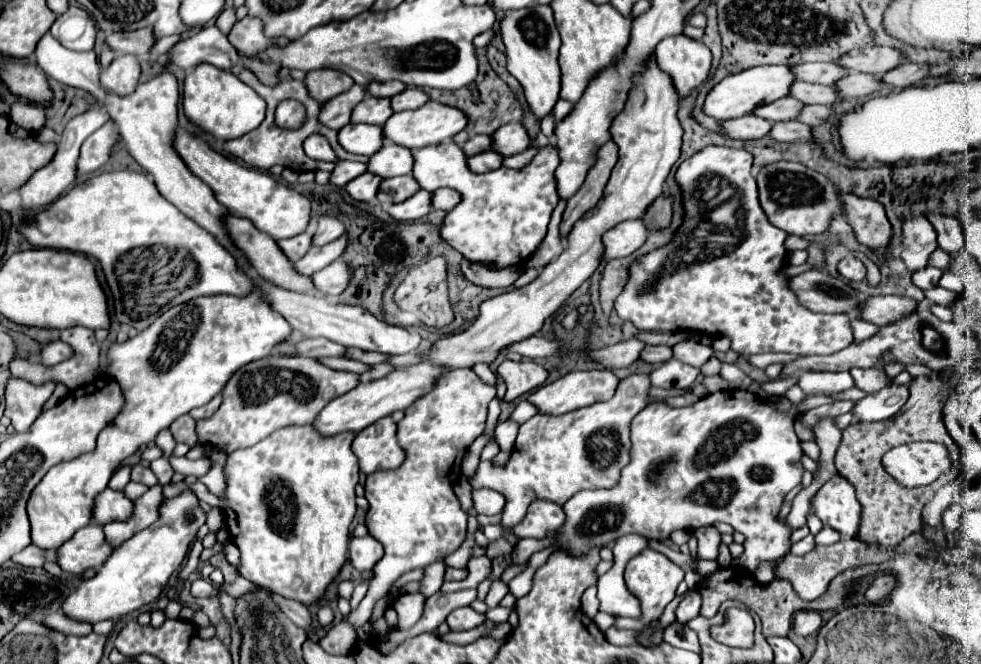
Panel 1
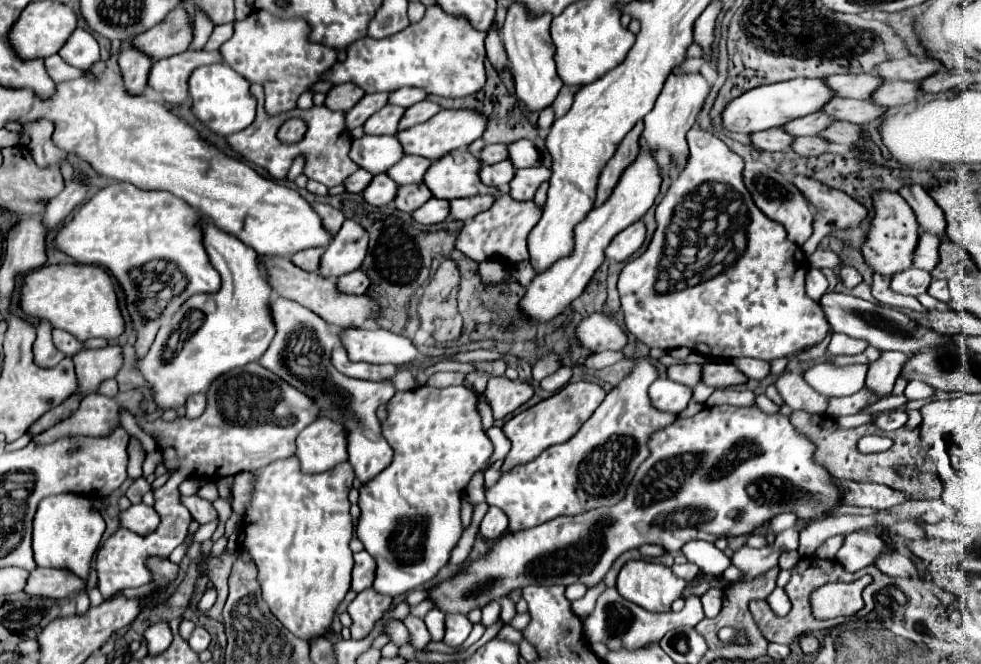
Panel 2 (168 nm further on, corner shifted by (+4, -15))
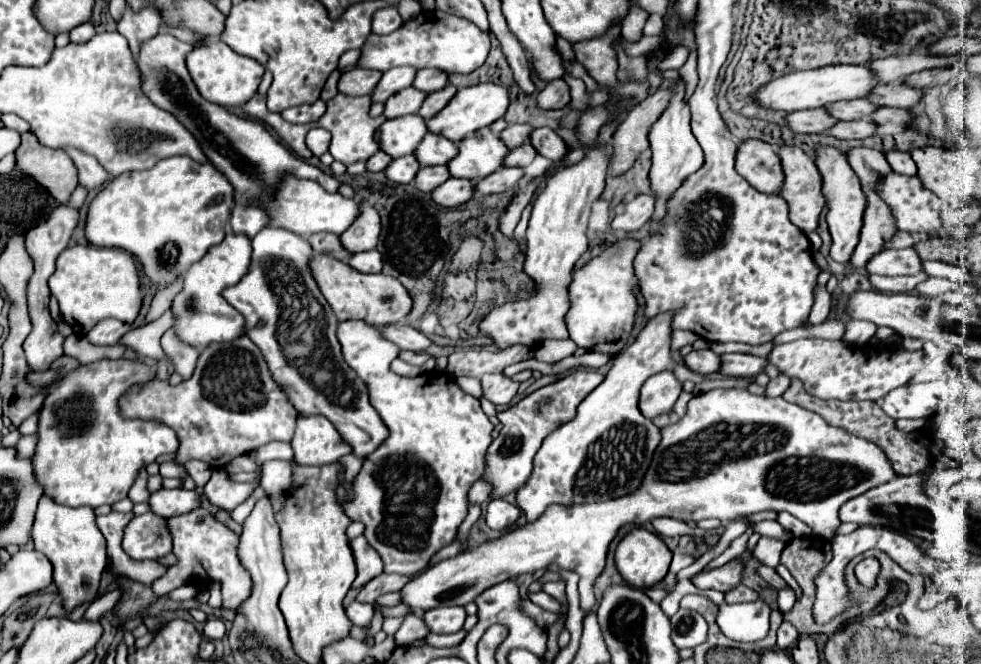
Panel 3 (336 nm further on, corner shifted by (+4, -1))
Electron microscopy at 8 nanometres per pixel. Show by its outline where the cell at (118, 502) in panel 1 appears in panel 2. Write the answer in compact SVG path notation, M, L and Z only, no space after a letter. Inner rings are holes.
M144 503L132 505L132 507L130 507L128 511L124 511L120 517L122 517L122 525L124 525L126 529L138 533L138 535L148 535L148 533L152 533L152 531L158 527L158 523L160 523L158 513L154 511L154 507L144 505Z

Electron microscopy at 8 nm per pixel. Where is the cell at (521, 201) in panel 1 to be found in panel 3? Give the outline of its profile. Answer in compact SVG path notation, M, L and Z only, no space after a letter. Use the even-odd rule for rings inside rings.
M484 127L458 141L458 155L450 159L446 167L450 171L450 177L474 181L496 171L506 153L508 147L498 141L498 135L490 133L490 129Z

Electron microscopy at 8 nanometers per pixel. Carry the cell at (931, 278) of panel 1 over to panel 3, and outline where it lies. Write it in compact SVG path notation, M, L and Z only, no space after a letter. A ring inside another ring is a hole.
M886 249L866 265L868 273L876 275L918 275L922 273L922 259L914 249Z

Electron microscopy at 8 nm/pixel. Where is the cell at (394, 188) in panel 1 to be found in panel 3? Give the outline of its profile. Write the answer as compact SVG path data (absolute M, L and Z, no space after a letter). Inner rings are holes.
M438 165L438 167L420 167L416 177L414 177L414 187L418 191L434 191L438 185L442 185L448 179L448 169L446 165Z

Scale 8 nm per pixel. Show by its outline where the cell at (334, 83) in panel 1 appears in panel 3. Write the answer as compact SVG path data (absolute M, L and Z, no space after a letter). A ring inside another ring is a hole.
M354 67L346 73L342 73L342 77L338 81L338 91L346 93L346 95L370 95L370 89L374 89L374 85L380 77L382 75L378 71Z

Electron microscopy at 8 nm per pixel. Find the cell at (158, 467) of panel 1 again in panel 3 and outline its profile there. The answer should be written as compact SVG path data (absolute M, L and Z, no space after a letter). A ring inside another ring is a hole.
M98 361L78 367L70 377L50 387L40 413L40 439L32 459L46 495L68 507L114 505L128 495L140 467L178 449L174 431L152 421L122 419L118 413L118 397L130 385L150 381L154 375L154 369L140 361Z

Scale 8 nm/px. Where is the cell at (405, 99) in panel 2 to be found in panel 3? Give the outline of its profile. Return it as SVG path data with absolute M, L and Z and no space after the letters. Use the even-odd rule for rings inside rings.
M420 69L414 77L412 87L420 89L424 93L432 93L432 91L442 89L446 85L446 79L448 79L448 75L440 73L440 69Z

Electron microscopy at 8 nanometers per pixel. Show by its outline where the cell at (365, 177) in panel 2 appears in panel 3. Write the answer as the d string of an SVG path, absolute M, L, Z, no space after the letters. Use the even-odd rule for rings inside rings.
M378 151L378 153L374 153L374 155L366 161L366 171L372 171L372 173L376 173L376 171L384 171L386 165L388 165L390 161L392 161L392 159L386 157L386 153Z

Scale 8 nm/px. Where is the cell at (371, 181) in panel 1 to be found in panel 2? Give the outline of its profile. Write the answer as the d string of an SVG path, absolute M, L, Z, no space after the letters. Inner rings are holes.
M380 173L372 179L372 183L364 189L362 195L370 205L380 207L394 201L396 191L398 191L398 185L394 185L394 179L390 179L386 173Z

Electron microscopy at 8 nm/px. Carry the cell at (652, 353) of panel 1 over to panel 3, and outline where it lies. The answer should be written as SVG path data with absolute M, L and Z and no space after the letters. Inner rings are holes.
M694 349L684 357L684 365L700 375L714 375L720 365L720 357L710 349Z

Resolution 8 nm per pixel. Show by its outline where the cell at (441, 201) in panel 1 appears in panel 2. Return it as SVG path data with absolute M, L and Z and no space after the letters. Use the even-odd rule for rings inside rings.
M476 195L476 197L466 197L466 199L454 199L454 201L450 201L450 213L454 219L468 221L474 215L490 209L494 201L496 201L494 195Z

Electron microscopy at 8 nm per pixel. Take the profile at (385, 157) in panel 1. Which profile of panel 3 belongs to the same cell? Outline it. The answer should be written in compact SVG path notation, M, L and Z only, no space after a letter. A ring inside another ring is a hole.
M428 133L414 149L414 157L418 159L418 163L422 167L446 165L446 161L450 161L450 157L454 157L454 153L458 153L456 145L452 141L446 141L444 137L434 135L434 133Z

